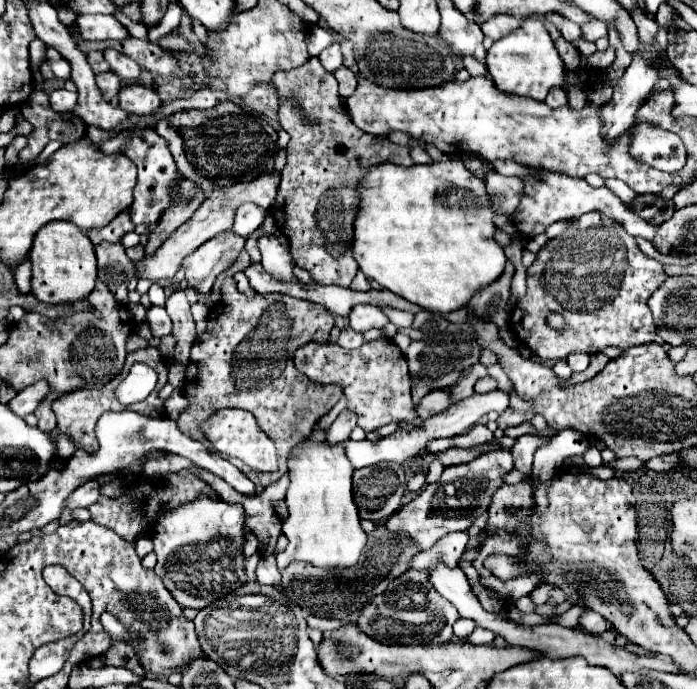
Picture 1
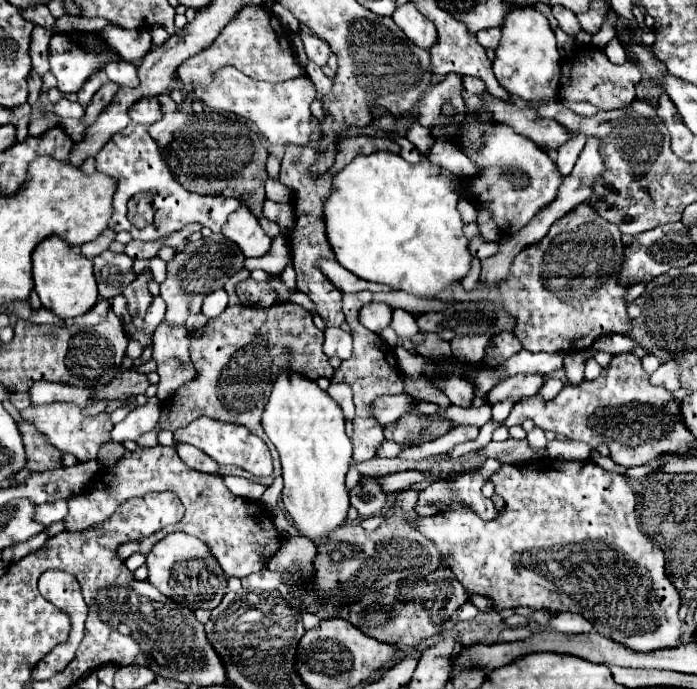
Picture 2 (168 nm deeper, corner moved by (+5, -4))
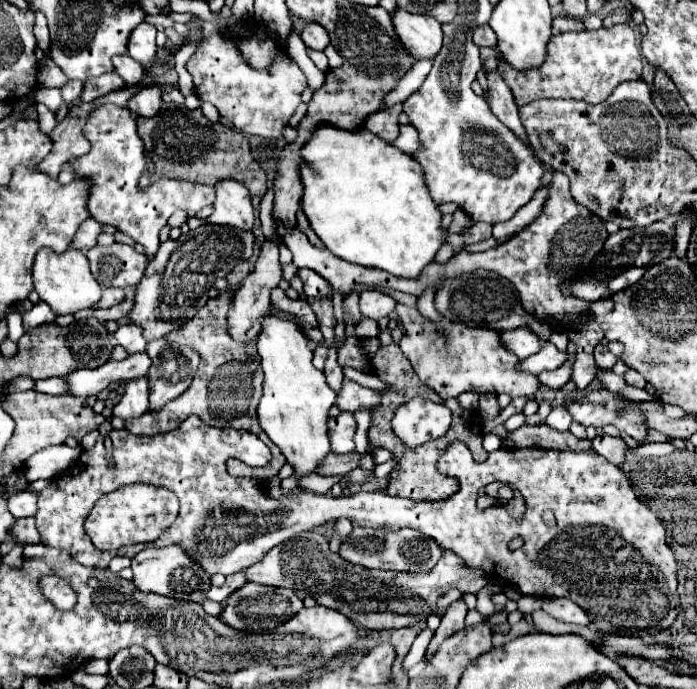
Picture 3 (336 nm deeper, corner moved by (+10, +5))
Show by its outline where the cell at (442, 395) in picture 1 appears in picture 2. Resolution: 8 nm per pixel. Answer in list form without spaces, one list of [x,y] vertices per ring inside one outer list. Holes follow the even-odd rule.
[[[385,395],[381,399],[375,401],[375,419],[381,425],[389,425],[395,423],[397,419],[401,419],[407,413],[417,413],[417,399],[413,399],[411,395]]]

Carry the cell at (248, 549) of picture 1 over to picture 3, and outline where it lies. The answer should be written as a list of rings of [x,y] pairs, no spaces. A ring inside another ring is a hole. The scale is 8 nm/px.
[[[190,416],[190,418],[188,418],[188,420],[184,420],[184,422],[182,422],[182,424],[180,424],[180,426],[178,426],[178,428],[174,428],[174,430],[170,430],[170,432],[166,432],[166,434],[156,434],[156,436],[134,436],[134,434],[130,434],[130,432],[128,432],[128,430],[124,430],[124,428],[122,428],[122,430],[112,430],[112,432],[110,432],[110,434],[108,434],[108,436],[110,436],[110,440],[112,440],[112,442],[114,442],[114,446],[112,446],[112,448],[114,448],[114,464],[116,464],[116,466],[114,466],[114,468],[110,468],[110,466],[108,466],[108,464],[106,464],[106,458],[104,458],[104,456],[106,456],[106,450],[104,450],[104,448],[106,448],[106,446],[104,446],[104,438],[102,438],[102,436],[100,436],[100,438],[98,438],[98,442],[96,442],[96,444],[94,444],[94,446],[92,446],[92,448],[90,448],[90,450],[84,450],[84,452],[82,452],[82,454],[80,454],[80,458],[78,458],[78,462],[76,462],[76,464],[72,464],[72,466],[70,466],[70,470],[66,470],[66,472],[62,472],[62,474],[60,474],[60,476],[58,476],[58,478],[52,478],[52,482],[50,482],[50,484],[48,484],[48,486],[46,486],[46,488],[44,488],[44,490],[42,490],[42,492],[38,492],[38,512],[36,512],[36,528],[38,528],[38,532],[40,532],[40,542],[42,542],[42,544],[46,544],[46,546],[54,546],[54,548],[62,548],[62,550],[66,550],[66,552],[70,552],[70,554],[72,554],[72,558],[74,558],[74,560],[76,560],[76,562],[80,562],[80,564],[82,564],[82,566],[90,566],[90,568],[106,568],[106,566],[108,566],[108,562],[110,562],[110,558],[114,558],[114,557],[115,557],[115,556],[116,556],[116,552],[117,552],[117,551],[122,551],[122,552],[124,552],[124,553],[128,553],[128,554],[124,554],[124,556],[131,556],[131,557],[133,557],[133,556],[135,556],[135,555],[136,555],[136,554],[138,554],[138,552],[140,552],[140,551],[141,551],[141,550],[143,550],[143,549],[144,549],[144,548],[148,548],[148,547],[151,547],[151,546],[154,546],[154,548],[164,548],[164,546],[170,546],[170,544],[178,544],[178,546],[180,546],[180,548],[182,548],[182,550],[184,550],[184,552],[186,552],[186,554],[188,554],[188,556],[190,556],[190,558],[192,558],[192,560],[194,560],[194,562],[196,562],[196,564],[198,564],[198,566],[202,566],[202,568],[204,568],[204,570],[206,570],[206,572],[208,572],[208,574],[224,574],[224,576],[228,576],[228,574],[234,574],[234,572],[238,572],[238,570],[242,570],[242,568],[248,568],[248,566],[252,566],[252,564],[256,564],[256,562],[260,562],[260,560],[262,560],[262,556],[266,556],[266,554],[268,554],[268,552],[270,552],[270,550],[272,550],[272,548],[274,548],[274,546],[278,546],[278,544],[282,544],[282,542],[284,542],[284,540],[290,540],[290,538],[292,538],[292,536],[296,536],[296,534],[300,534],[300,532],[306,532],[306,530],[314,530],[314,528],[316,528],[316,526],[322,526],[322,524],[326,524],[326,522],[336,522],[336,520],[338,520],[338,518],[348,518],[348,520],[350,520],[350,522],[352,522],[352,524],[354,524],[354,526],[362,526],[362,528],[376,528],[376,530],[400,530],[400,528],[412,528],[412,530],[418,530],[418,532],[422,532],[422,534],[426,534],[426,536],[430,536],[430,538],[434,538],[434,540],[436,540],[436,542],[438,542],[438,544],[440,544],[440,546],[442,546],[442,548],[446,548],[446,550],[452,550],[452,552],[454,552],[454,554],[458,554],[458,556],[460,556],[460,558],[462,558],[462,560],[464,560],[464,564],[466,564],[466,566],[472,566],[472,568],[482,568],[482,570],[484,570],[484,572],[488,572],[488,574],[490,574],[490,576],[494,576],[494,578],[500,578],[500,580],[504,580],[504,582],[508,582],[508,584],[514,584],[514,586],[516,586],[516,588],[520,588],[520,592],[522,592],[522,594],[530,594],[530,596],[536,596],[536,598],[552,598],[552,596],[556,596],[556,598],[568,598],[568,600],[572,600],[572,602],[576,602],[576,604],[578,604],[578,606],[582,606],[582,608],[584,608],[584,610],[586,610],[586,614],[588,614],[588,618],[590,618],[590,622],[594,622],[594,624],[596,624],[596,626],[598,626],[598,630],[600,630],[600,632],[602,632],[602,634],[632,634],[632,636],[650,636],[650,634],[656,634],[656,632],[660,632],[660,630],[666,630],[666,628],[668,628],[668,626],[670,626],[670,624],[672,624],[672,622],[674,622],[674,618],[676,618],[676,616],[678,616],[678,608],[680,608],[680,602],[678,602],[678,592],[676,592],[676,584],[678,584],[678,582],[676,582],[676,560],[674,560],[674,554],[672,554],[672,550],[670,550],[670,546],[668,546],[668,544],[666,544],[666,532],[664,532],[664,526],[662,526],[662,522],[660,522],[660,520],[658,520],[658,518],[656,518],[656,516],[654,516],[654,512],[652,512],[652,510],[650,510],[650,508],[648,508],[648,506],[644,506],[644,504],[642,504],[642,502],[640,502],[640,500],[638,500],[638,498],[636,498],[636,494],[634,494],[634,490],[632,490],[632,486],[630,486],[630,480],[628,480],[628,478],[626,478],[626,476],[624,476],[624,474],[622,474],[622,470],[620,470],[620,468],[618,468],[618,466],[614,466],[614,468],[610,468],[610,466],[612,466],[612,464],[610,464],[610,462],[608,462],[608,460],[606,460],[606,458],[602,458],[602,456],[600,456],[600,454],[596,454],[596,452],[570,452],[570,450],[568,450],[568,452],[560,452],[560,450],[544,450],[544,448],[520,448],[520,450],[508,450],[508,448],[500,448],[500,450],[496,450],[496,452],[492,452],[492,454],[490,454],[490,456],[488,456],[488,460],[486,460],[486,462],[482,462],[482,464],[478,464],[478,462],[476,462],[476,460],[474,460],[474,458],[472,458],[472,454],[470,454],[470,450],[468,450],[468,446],[466,446],[466,444],[464,444],[464,442],[460,442],[460,440],[456,440],[456,442],[450,442],[450,444],[448,444],[448,448],[446,448],[446,450],[444,450],[444,454],[442,454],[442,456],[440,456],[440,458],[438,458],[438,464],[436,464],[436,466],[437,466],[437,467],[438,467],[438,470],[439,470],[439,471],[440,471],[440,472],[441,472],[441,473],[442,473],[442,474],[444,474],[444,475],[447,475],[447,476],[452,476],[452,477],[454,477],[454,478],[456,478],[456,480],[458,480],[458,484],[460,484],[460,490],[458,490],[458,492],[456,492],[456,494],[454,494],[454,496],[450,496],[450,498],[446,498],[446,500],[442,500],[442,502],[412,502],[412,500],[408,500],[408,498],[398,498],[398,496],[396,496],[396,498],[394,498],[394,496],[388,496],[388,494],[382,494],[382,492],[358,492],[358,494],[352,494],[352,496],[340,496],[340,498],[334,498],[334,496],[330,496],[330,494],[312,494],[312,492],[298,492],[298,494],[284,494],[284,496],[280,496],[280,498],[278,498],[278,500],[276,500],[276,498],[270,498],[270,496],[268,496],[268,494],[264,494],[264,492],[262,492],[262,488],[260,488],[260,480],[256,480],[256,478],[232,478],[232,476],[230,476],[230,474],[228,474],[228,472],[226,472],[226,460],[228,460],[228,458],[238,458],[238,460],[242,460],[242,462],[246,462],[246,464],[248,464],[248,466],[260,466],[260,464],[262,464],[262,466],[264,466],[264,464],[268,464],[268,462],[270,462],[270,448],[268,448],[268,446],[266,446],[266,444],[264,444],[264,442],[262,442],[262,440],[260,440],[260,438],[258,438],[258,436],[256,436],[256,434],[250,434],[250,432],[242,432],[242,430],[234,430],[234,428],[212,428],[212,426],[206,426],[206,424],[204,424],[204,422],[202,422],[202,420],[200,420],[200,418],[198,418],[198,416]],[[134,482],[144,482],[144,484],[152,484],[152,486],[170,486],[170,490],[172,490],[172,492],[174,492],[174,494],[176,494],[176,496],[178,496],[178,502],[180,502],[180,514],[178,514],[178,518],[176,518],[176,522],[174,522],[174,524],[172,524],[172,526],[170,526],[170,528],[168,528],[168,530],[164,530],[164,532],[162,532],[162,536],[160,536],[160,538],[158,538],[158,540],[154,540],[154,542],[151,542],[151,543],[145,543],[145,544],[143,544],[143,543],[140,543],[140,544],[135,544],[135,545],[130,545],[130,546],[123,546],[123,547],[120,547],[120,548],[119,548],[119,549],[118,549],[118,550],[116,550],[116,551],[110,551],[110,552],[107,552],[107,551],[102,551],[102,550],[98,550],[98,548],[92,548],[92,542],[90,542],[90,538],[88,538],[88,536],[86,536],[86,534],[84,534],[84,520],[86,520],[86,518],[88,518],[88,510],[92,510],[92,508],[94,508],[94,504],[96,504],[96,502],[98,502],[98,500],[100,500],[100,496],[102,496],[102,494],[106,494],[106,492],[112,492],[112,490],[116,490],[116,488],[120,488],[120,486],[130,486],[130,484],[134,484]],[[490,482],[504,482],[504,484],[512,484],[512,486],[516,486],[516,488],[518,488],[518,490],[520,490],[520,492],[522,492],[522,496],[524,496],[524,498],[526,498],[526,514],[524,514],[524,518],[522,518],[522,520],[518,520],[518,522],[516,522],[516,520],[512,520],[512,518],[510,518],[510,516],[508,516],[508,512],[506,512],[506,508],[504,508],[504,506],[494,506],[494,508],[486,508],[486,510],[478,510],[478,508],[476,508],[476,498],[478,498],[478,490],[480,490],[480,488],[484,488],[484,486],[486,486],[486,484],[490,484]],[[546,508],[550,508],[550,510],[554,510],[554,514],[556,514],[556,520],[558,520],[558,524],[556,524],[556,526],[554,526],[554,528],[548,528],[548,526],[546,526],[546,524],[544,524],[544,522],[542,522],[542,512],[544,512],[544,510],[546,510]],[[512,536],[522,536],[522,538],[524,538],[524,546],[522,546],[522,548],[518,548],[518,550],[514,550],[514,552],[512,552],[512,550],[508,550],[508,542],[510,542],[510,540],[512,540]]]

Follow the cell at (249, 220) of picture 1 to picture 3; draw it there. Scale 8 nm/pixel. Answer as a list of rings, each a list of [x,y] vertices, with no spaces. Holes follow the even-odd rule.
[[[104,104],[98,106],[84,124],[84,136],[92,144],[90,152],[80,158],[68,160],[74,178],[86,178],[90,182],[88,192],[88,212],[100,224],[110,224],[120,232],[128,234],[140,242],[148,256],[154,256],[160,246],[160,230],[166,226],[174,210],[200,212],[202,208],[214,204],[214,186],[182,182],[162,178],[148,186],[148,190],[138,188],[138,178],[146,170],[144,148],[136,132],[136,120],[124,106]]]

